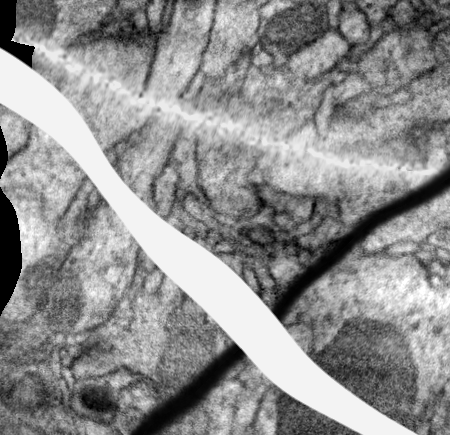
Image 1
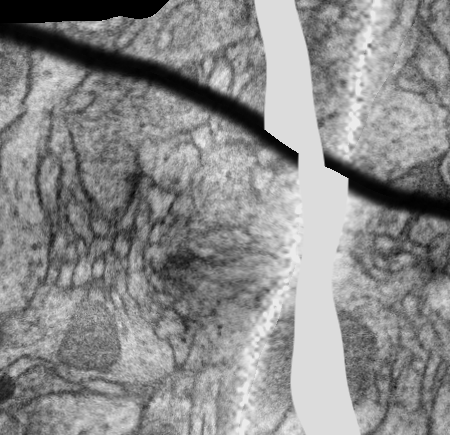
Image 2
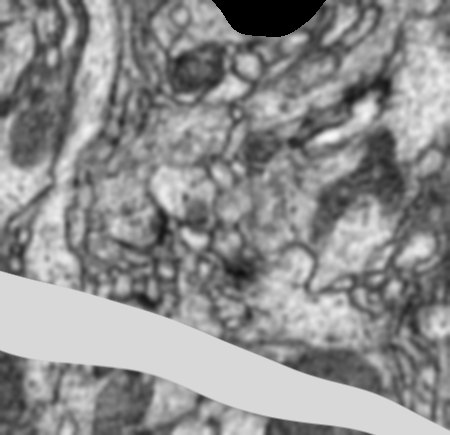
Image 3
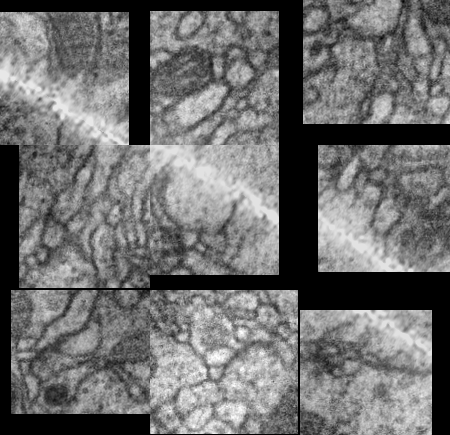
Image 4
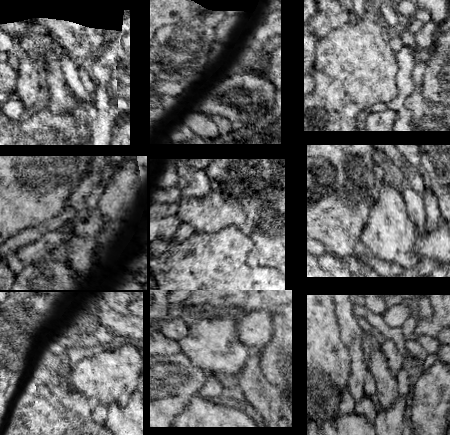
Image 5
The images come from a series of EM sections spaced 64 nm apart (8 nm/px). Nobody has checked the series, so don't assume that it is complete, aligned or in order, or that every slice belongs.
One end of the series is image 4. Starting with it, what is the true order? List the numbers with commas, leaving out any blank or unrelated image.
4, 1, 2, 3, 5

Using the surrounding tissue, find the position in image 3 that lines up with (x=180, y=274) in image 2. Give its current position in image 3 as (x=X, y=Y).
(x=258, y=277)

